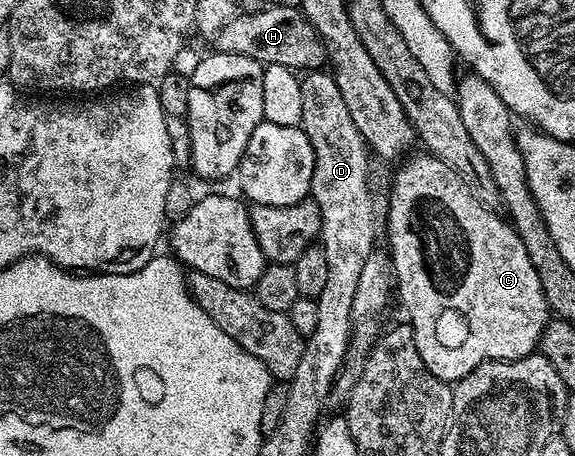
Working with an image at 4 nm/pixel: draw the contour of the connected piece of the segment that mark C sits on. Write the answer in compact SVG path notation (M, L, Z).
M431 154L416 155L409 155L399 165L401 168L395 169L392 177L392 193L388 196L386 241L388 240L389 246L387 245L387 247L390 249L392 258L398 300L400 296L405 310L408 311L409 317L407 316L407 319L414 330L416 349L418 354L422 354L422 362L426 362L426 370L430 370L430 374L434 374L442 381L455 382L466 378L468 374L478 366L485 364L487 360L520 360L523 356L533 355L537 351L540 335L548 325L550 309L542 294L538 274L534 270L534 266L530 266L530 254L526 254L526 246L522 246L516 229L512 227L511 223L503 215L500 217L499 211L487 208L482 202L478 202L478 198L474 198L470 186L466 186L466 182L462 182L462 178L458 178L458 174L454 174L454 170L450 170L450 166L446 166L446 162L442 162L437 156Z

